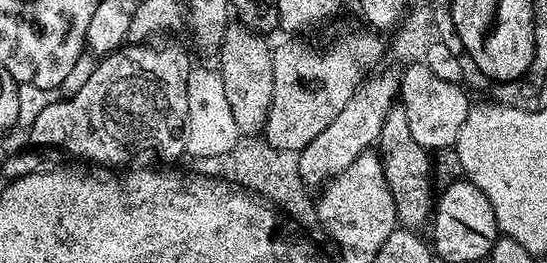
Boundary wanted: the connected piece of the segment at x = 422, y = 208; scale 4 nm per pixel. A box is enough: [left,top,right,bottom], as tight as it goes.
[377,102,433,230]

